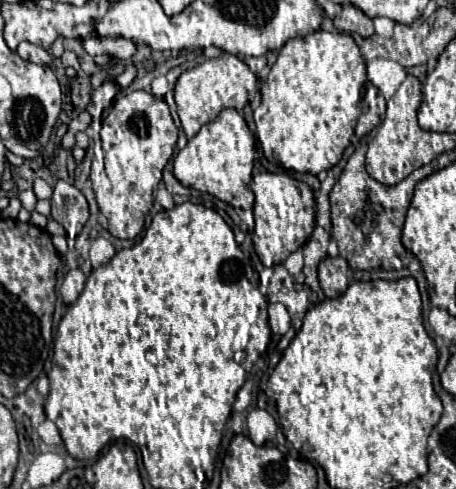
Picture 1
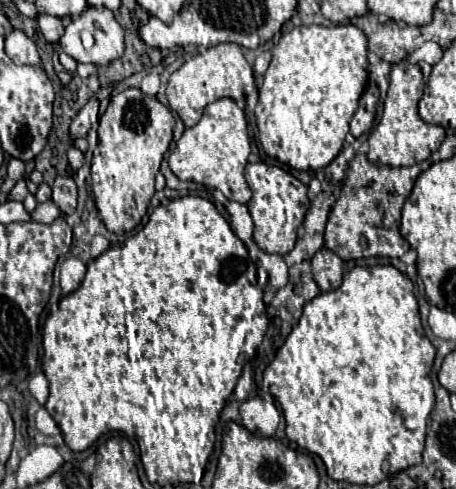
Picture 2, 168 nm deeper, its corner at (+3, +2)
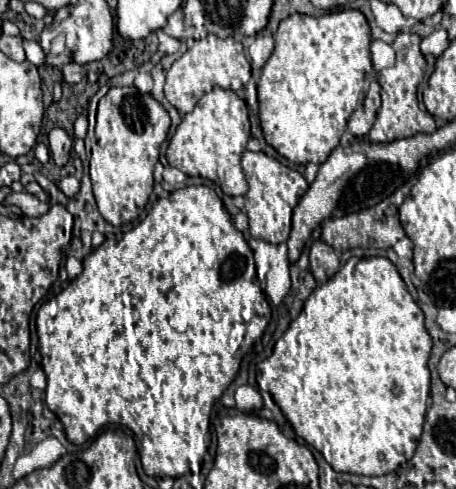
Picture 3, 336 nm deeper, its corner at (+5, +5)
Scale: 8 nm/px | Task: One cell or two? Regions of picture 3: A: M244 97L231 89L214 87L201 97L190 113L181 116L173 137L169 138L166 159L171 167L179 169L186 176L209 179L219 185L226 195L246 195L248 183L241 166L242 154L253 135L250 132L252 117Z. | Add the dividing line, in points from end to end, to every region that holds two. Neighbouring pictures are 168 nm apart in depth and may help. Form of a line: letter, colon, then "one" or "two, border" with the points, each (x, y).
A: one

